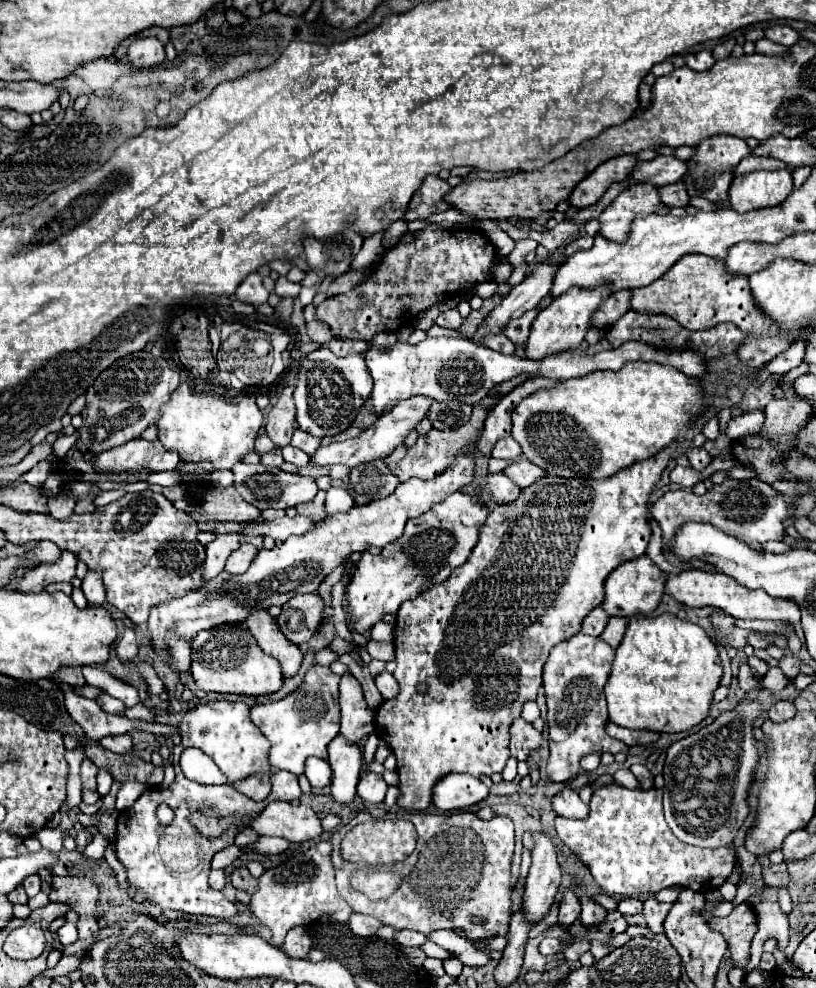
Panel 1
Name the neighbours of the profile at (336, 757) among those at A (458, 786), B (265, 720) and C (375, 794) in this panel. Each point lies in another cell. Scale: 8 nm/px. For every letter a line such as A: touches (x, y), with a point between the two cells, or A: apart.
A: apart
B: touches (330, 743)
C: touches (357, 783)

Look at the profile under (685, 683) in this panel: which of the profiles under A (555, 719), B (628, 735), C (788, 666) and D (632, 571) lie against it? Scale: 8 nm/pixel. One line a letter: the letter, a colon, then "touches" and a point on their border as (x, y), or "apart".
A: touches (605, 684)
B: touches (635, 729)
C: apart
D: touches (639, 615)

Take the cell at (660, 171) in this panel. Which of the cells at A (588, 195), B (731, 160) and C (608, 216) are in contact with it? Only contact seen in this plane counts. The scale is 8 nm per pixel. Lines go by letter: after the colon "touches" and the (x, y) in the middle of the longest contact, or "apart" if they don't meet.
A: touches (633, 170)
B: touches (687, 169)
C: touches (646, 182)

